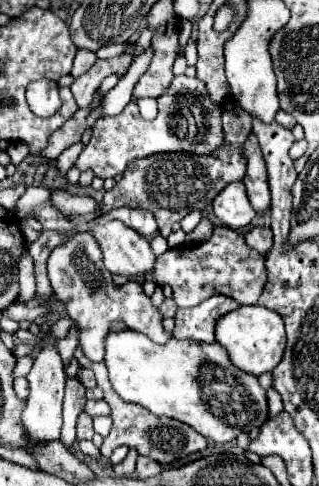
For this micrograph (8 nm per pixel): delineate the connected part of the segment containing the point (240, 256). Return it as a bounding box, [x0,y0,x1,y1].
[145,226,265,306]

